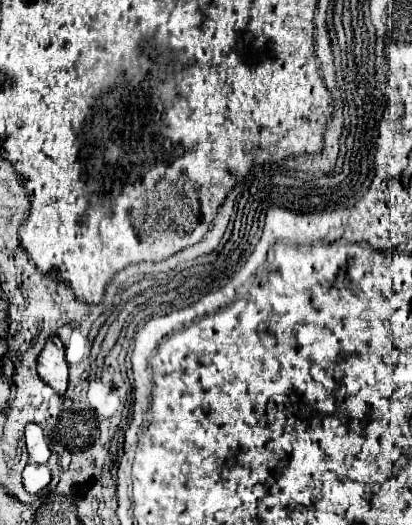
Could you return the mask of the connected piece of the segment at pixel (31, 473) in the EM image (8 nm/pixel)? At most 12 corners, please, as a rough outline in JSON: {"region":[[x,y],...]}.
{"region":[[28,463],[22,483],[28,493],[38,493],[50,483],[48,465]]}

